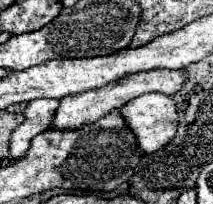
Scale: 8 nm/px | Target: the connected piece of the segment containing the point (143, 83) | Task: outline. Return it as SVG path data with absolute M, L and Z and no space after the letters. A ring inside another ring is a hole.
M152 69L152 71L140 71L140 73L126 75L126 77L118 79L116 83L110 83L110 85L106 85L102 89L84 91L84 93L78 93L78 95L68 95L68 97L60 99L60 105L58 105L56 113L54 113L50 129L68 131L68 129L76 129L76 127L84 127L88 123L96 123L98 119L102 119L104 115L108 115L114 109L120 109L124 103L128 103L130 99L134 99L138 95L144 95L144 93L150 93L150 91L172 95L172 93L176 93L182 87L184 81L186 81L186 73L184 71Z

